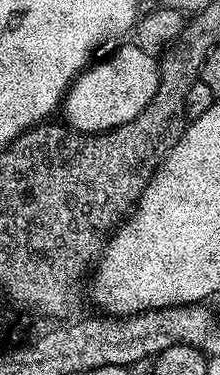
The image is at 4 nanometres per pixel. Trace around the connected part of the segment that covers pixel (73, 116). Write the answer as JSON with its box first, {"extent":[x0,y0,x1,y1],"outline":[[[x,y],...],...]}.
{"extent":[61,43,159,133],"outline":[[[134,43],[123,45],[112,57],[107,57],[104,61],[96,60],[94,64],[83,70],[75,82],[68,87],[66,95],[63,97],[61,106],[62,120],[76,133],[103,133],[106,129],[116,129],[141,115],[145,107],[157,95],[159,86],[159,62],[156,57],[141,51],[141,47]]]}

